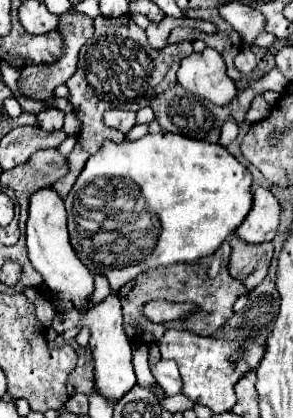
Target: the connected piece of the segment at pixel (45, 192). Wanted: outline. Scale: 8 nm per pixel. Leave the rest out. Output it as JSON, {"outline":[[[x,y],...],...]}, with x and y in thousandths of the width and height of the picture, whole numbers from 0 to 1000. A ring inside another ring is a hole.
{"outline":[[[133,452],[106,471],[99,524],[92,524],[92,600],[99,624],[140,653],[154,682],[188,711],[235,715],[263,744],[297,744],[317,701],[317,653],[256,610],[222,538],[215,476],[181,452]]]}

